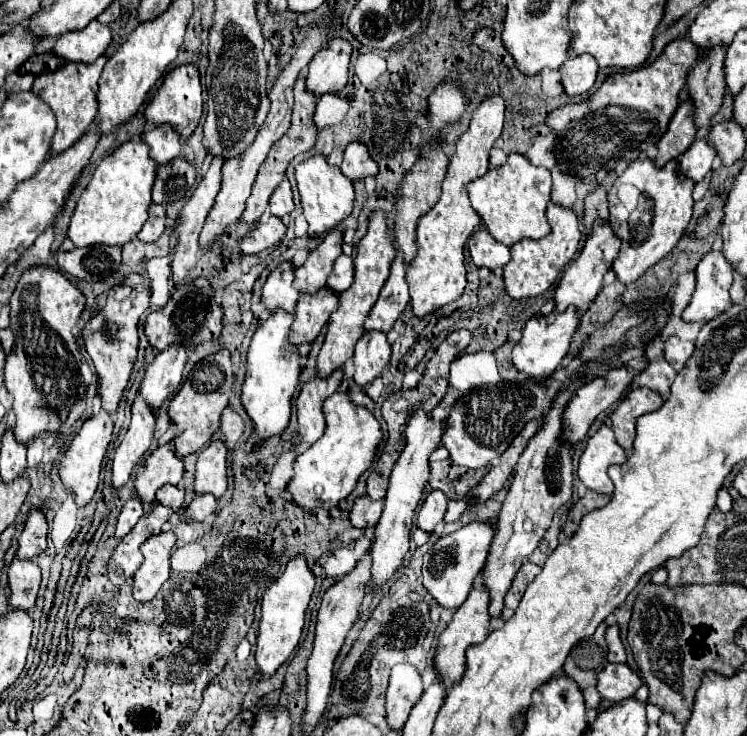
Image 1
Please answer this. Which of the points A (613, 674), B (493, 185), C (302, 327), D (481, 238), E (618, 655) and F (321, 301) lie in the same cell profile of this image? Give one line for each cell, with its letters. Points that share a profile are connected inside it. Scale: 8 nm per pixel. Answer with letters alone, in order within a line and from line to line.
A
B
C F
D
E

